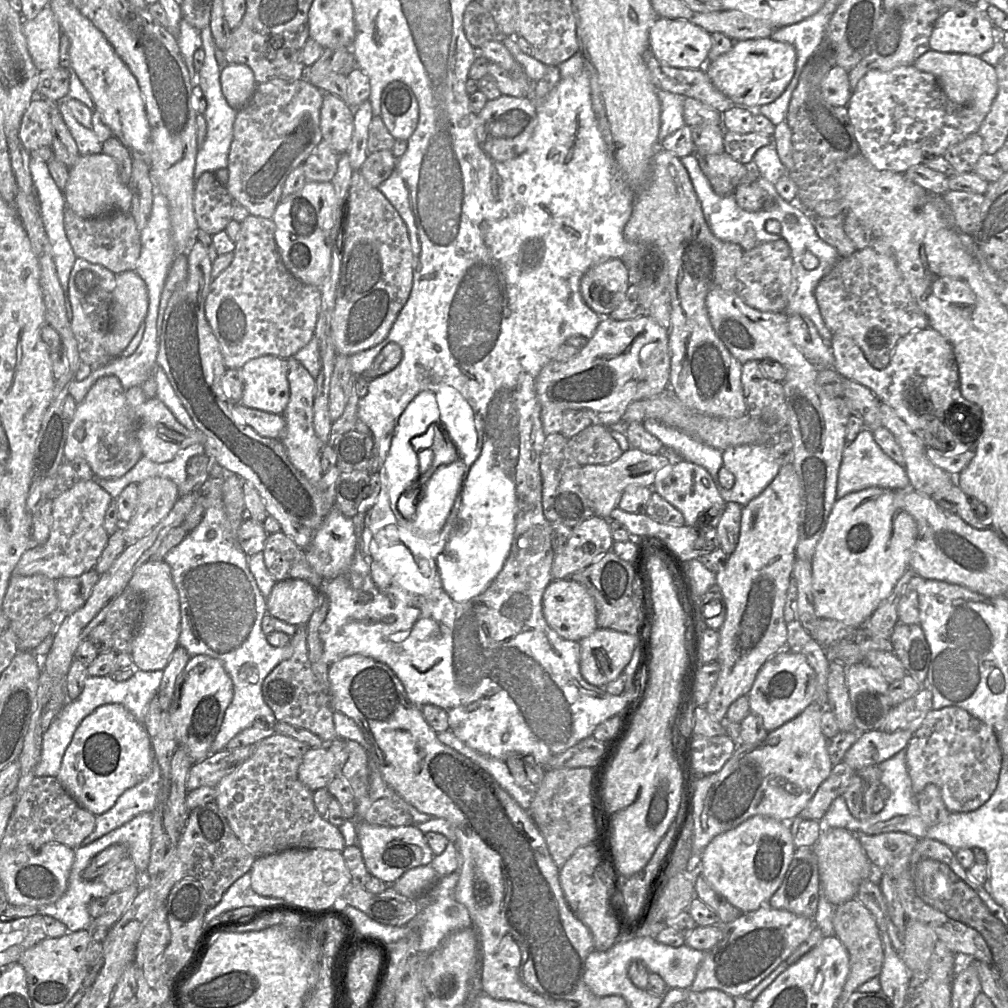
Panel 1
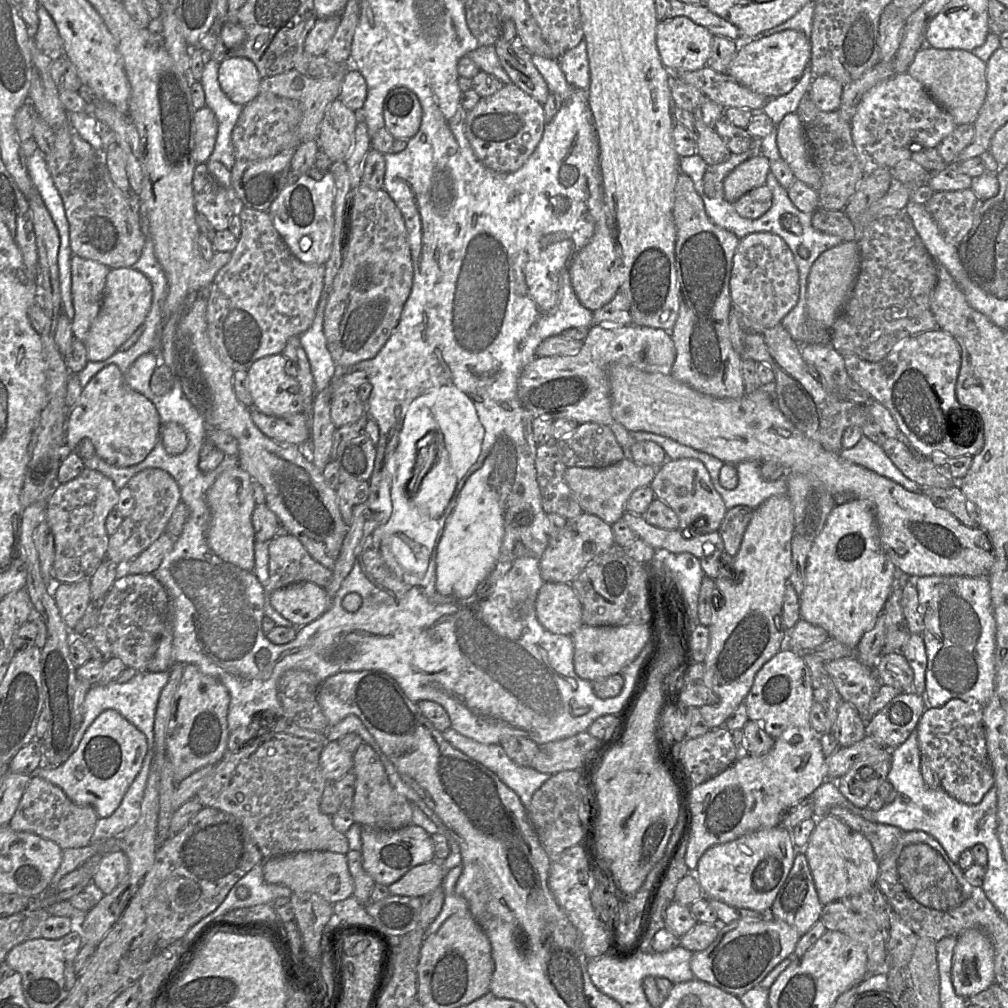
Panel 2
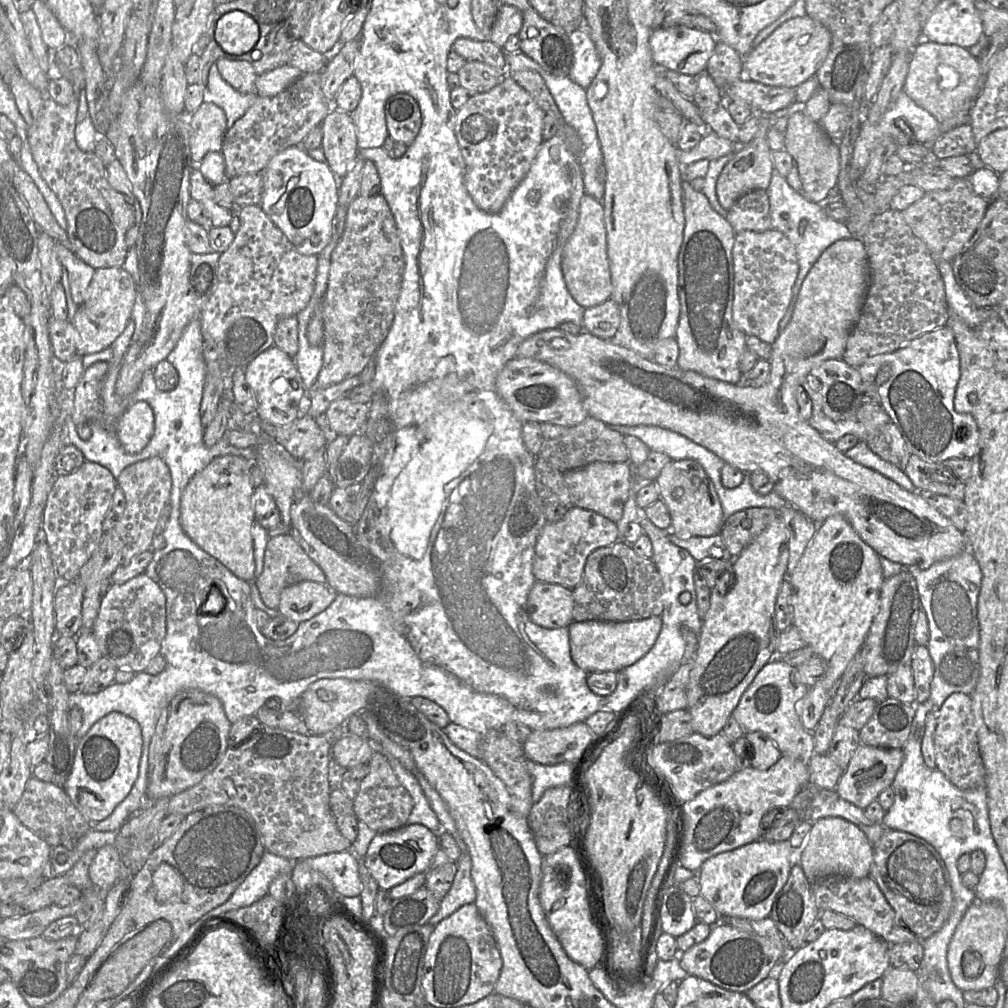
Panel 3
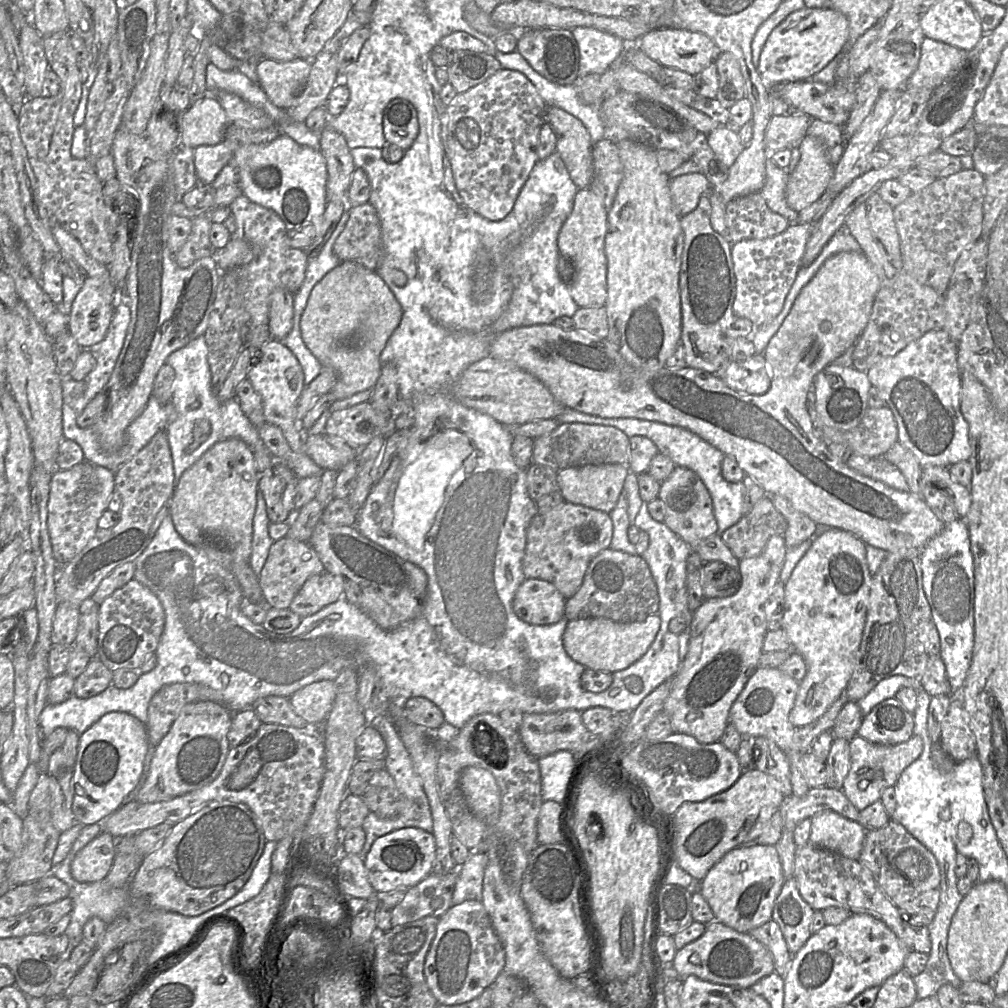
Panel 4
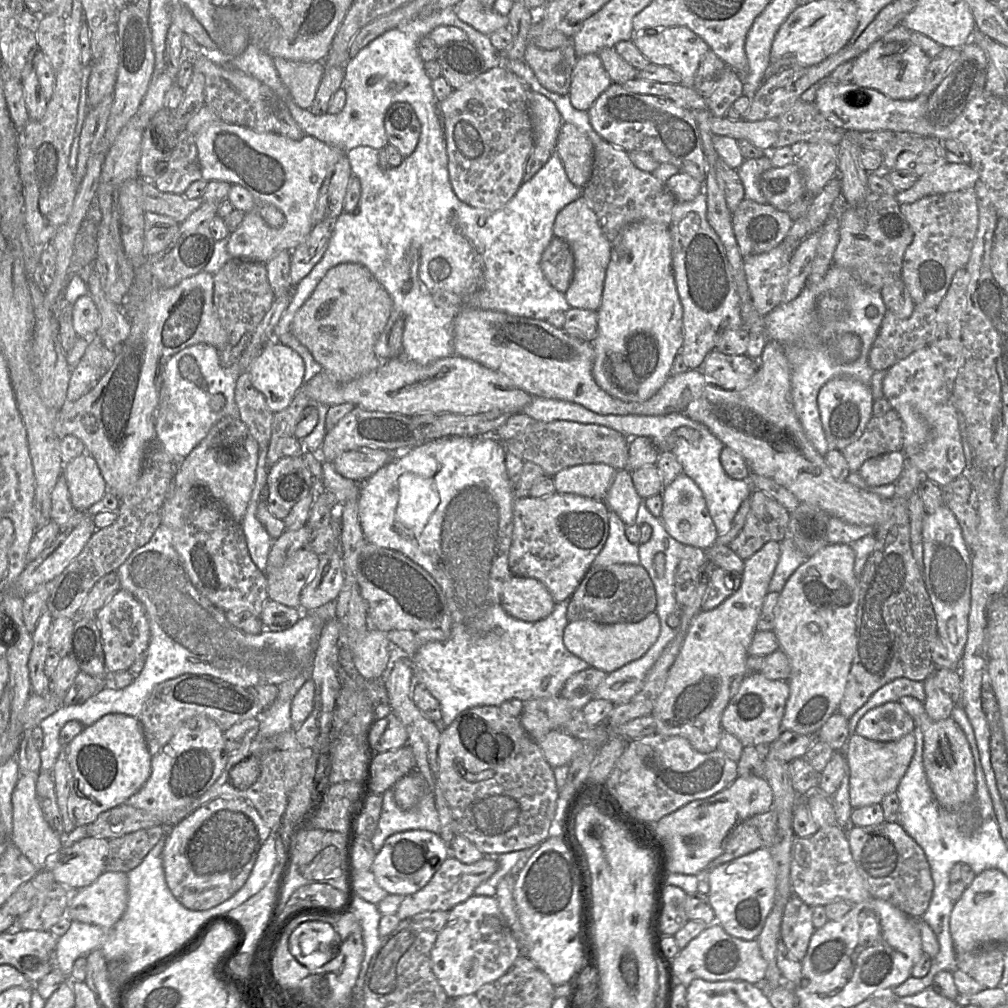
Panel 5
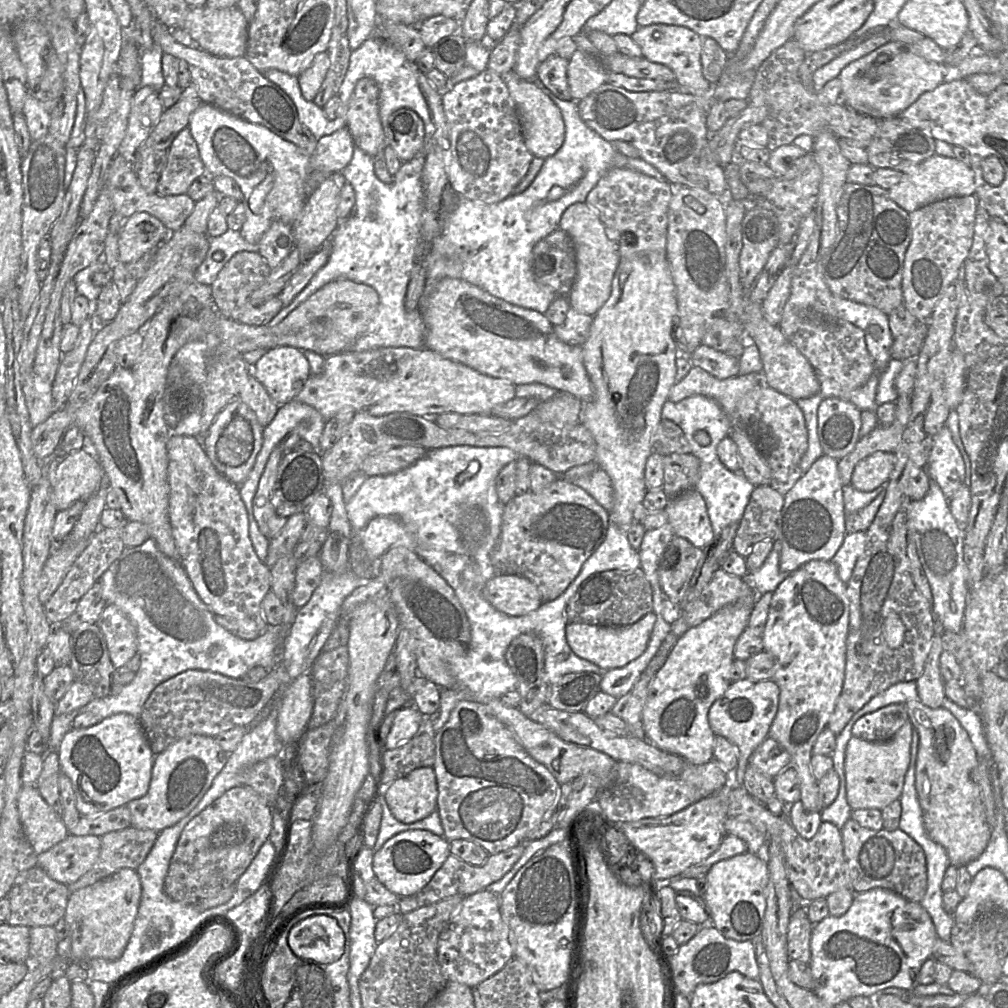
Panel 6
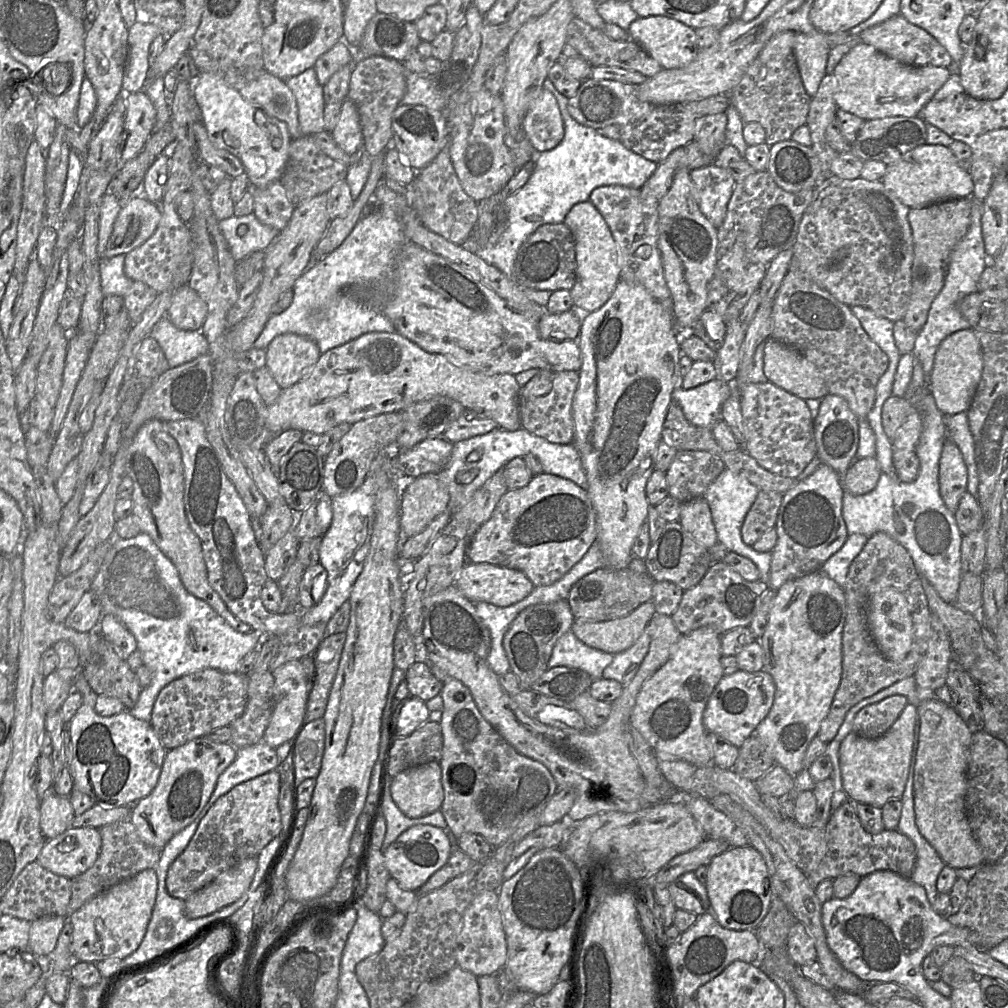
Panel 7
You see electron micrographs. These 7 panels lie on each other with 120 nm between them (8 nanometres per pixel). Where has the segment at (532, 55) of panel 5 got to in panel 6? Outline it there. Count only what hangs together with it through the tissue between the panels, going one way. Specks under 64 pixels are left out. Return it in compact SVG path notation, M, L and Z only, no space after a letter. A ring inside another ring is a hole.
M558 54L549 56L537 69L537 78L559 99L571 100L567 71L569 59Z

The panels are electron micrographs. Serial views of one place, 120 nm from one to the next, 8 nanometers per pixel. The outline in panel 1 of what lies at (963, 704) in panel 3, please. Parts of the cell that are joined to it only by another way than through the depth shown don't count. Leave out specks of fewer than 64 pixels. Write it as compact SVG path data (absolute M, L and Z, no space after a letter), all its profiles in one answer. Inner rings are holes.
M950 706L931 710L926 715L906 747L906 764L915 795L918 795L928 784L934 784L938 787L942 800L950 812L965 813L980 808L995 791L1003 765L1003 755L997 734L992 727L965 710Z

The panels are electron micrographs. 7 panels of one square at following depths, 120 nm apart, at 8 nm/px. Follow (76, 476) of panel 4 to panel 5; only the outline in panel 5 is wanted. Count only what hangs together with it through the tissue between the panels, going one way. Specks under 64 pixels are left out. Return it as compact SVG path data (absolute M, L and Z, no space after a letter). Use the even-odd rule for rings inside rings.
M61 475L51 493L51 521L59 526L60 531L71 530L93 512L78 511L73 507L66 480Z

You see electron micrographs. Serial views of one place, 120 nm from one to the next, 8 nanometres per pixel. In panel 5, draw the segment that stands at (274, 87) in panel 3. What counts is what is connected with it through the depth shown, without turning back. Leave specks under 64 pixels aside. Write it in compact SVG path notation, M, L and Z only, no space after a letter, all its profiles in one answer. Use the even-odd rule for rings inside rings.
M273 58L273 64L294 102L302 109L309 109L325 73L324 62Z

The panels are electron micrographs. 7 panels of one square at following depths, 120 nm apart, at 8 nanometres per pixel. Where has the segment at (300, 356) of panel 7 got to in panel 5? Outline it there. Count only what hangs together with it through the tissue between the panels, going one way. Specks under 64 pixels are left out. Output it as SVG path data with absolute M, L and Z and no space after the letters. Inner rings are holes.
M273 339L253 360L248 373L254 388L264 395L268 408L275 414L284 410L303 386L305 365L302 358L291 347Z

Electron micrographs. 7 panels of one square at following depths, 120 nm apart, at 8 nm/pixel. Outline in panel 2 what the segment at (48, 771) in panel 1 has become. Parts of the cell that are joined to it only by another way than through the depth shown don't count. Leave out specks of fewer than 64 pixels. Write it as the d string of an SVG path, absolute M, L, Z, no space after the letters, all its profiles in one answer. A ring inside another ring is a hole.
M138 671L134 677L125 683L116 681L106 685L92 684L86 693L83 704L83 720L76 731L70 752L78 747L83 735L93 721L105 710L113 709L119 712L129 722L134 724L146 737L147 752L154 755L154 718L159 696L163 687L169 680L169 671L149 672Z

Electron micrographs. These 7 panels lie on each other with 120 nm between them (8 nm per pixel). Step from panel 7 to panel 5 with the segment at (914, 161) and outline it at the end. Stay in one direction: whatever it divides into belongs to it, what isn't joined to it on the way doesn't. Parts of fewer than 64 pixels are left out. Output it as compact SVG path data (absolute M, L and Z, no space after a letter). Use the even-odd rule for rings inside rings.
M946 163L935 171L922 175L909 189L895 196L900 204L910 204L934 194L965 190L980 181L978 173L970 164Z

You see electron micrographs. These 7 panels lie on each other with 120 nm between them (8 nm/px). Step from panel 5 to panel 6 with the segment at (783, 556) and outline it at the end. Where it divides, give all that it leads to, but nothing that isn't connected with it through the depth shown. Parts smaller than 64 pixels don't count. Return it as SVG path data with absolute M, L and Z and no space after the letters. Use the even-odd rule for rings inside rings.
M779 539L775 540L773 548L763 565L756 571L740 577L748 581L752 590L759 596L767 592L773 593L779 584L790 574L782 572L779 568L781 548L781 541Z

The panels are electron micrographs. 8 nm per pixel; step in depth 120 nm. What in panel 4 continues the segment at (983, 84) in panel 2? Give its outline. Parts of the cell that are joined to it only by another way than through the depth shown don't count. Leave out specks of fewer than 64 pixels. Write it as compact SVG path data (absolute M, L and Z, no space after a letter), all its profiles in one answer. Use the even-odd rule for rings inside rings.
M925 37L917 69L907 80L906 88L936 89L962 65L965 53L951 45Z

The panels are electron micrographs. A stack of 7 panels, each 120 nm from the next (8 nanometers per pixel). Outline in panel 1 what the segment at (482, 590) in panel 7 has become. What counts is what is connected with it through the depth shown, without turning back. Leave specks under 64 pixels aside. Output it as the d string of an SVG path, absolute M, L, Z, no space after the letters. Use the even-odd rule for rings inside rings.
M571 578L553 579L542 596L542 612L548 625L566 640L580 641L597 628L594 598L587 588Z

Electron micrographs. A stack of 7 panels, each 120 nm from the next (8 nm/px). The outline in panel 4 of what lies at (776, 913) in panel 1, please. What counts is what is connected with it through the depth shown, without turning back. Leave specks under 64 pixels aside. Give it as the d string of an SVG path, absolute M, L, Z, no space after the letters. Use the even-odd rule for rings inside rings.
M718 921L707 924L706 931L697 940L677 950L673 967L682 983L689 975L701 980L726 986L750 988L763 977L774 972L773 958L766 947L748 933L738 932ZM697 953L700 964L690 962L692 954Z

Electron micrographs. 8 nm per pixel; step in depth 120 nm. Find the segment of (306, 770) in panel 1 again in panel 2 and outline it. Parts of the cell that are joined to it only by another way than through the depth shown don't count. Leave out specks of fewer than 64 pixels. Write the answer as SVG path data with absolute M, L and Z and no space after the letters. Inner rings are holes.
M338 740L326 741L319 759L320 770L328 782L334 782L351 771L353 753L344 750Z

